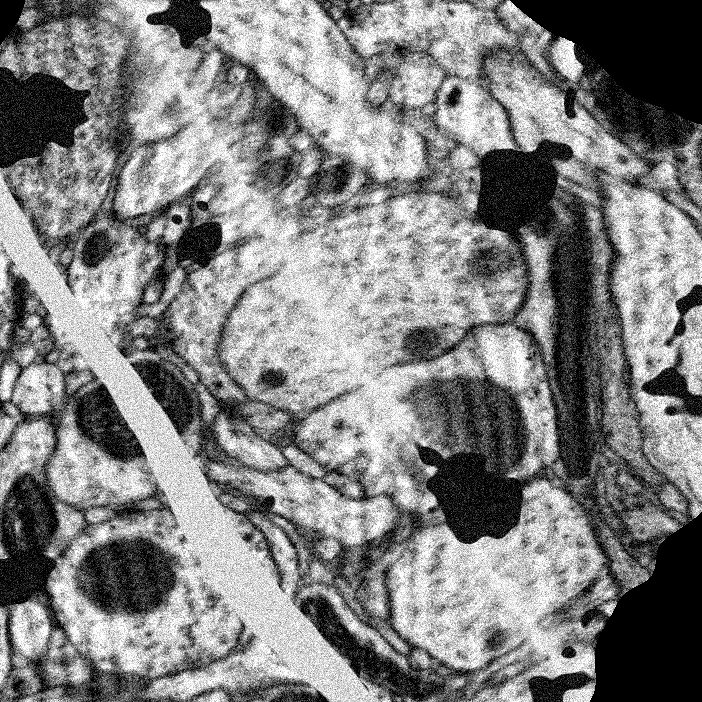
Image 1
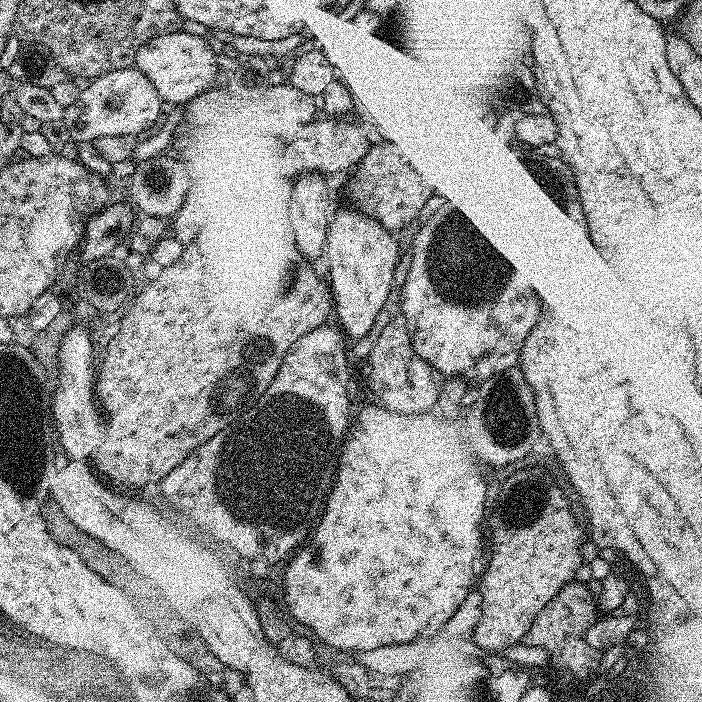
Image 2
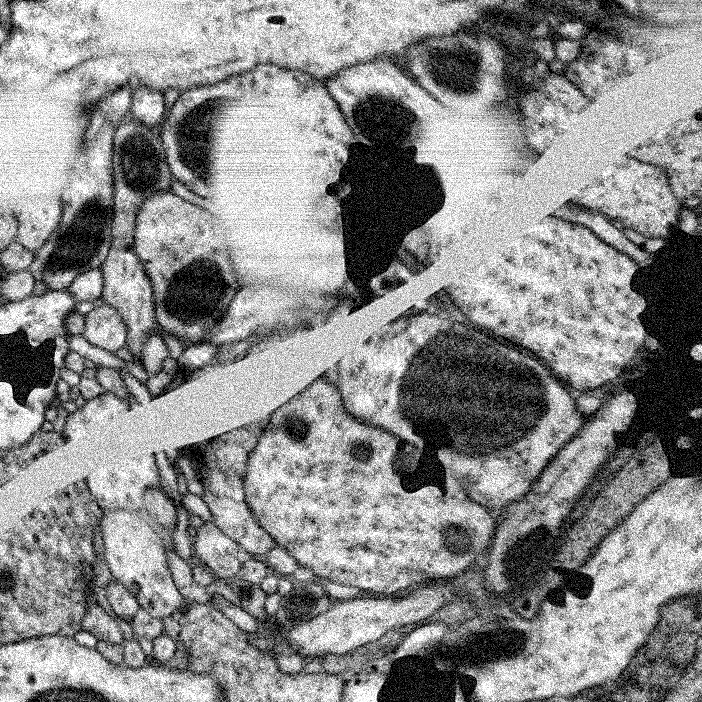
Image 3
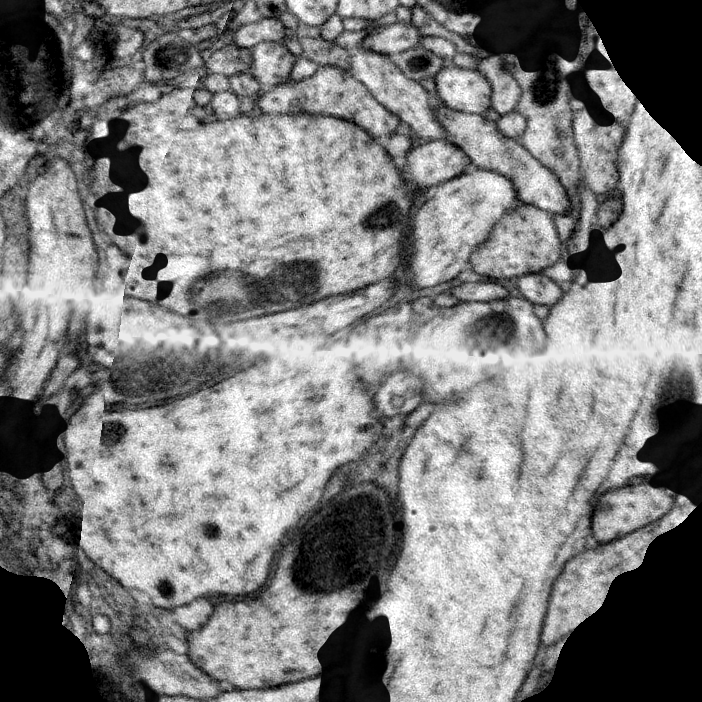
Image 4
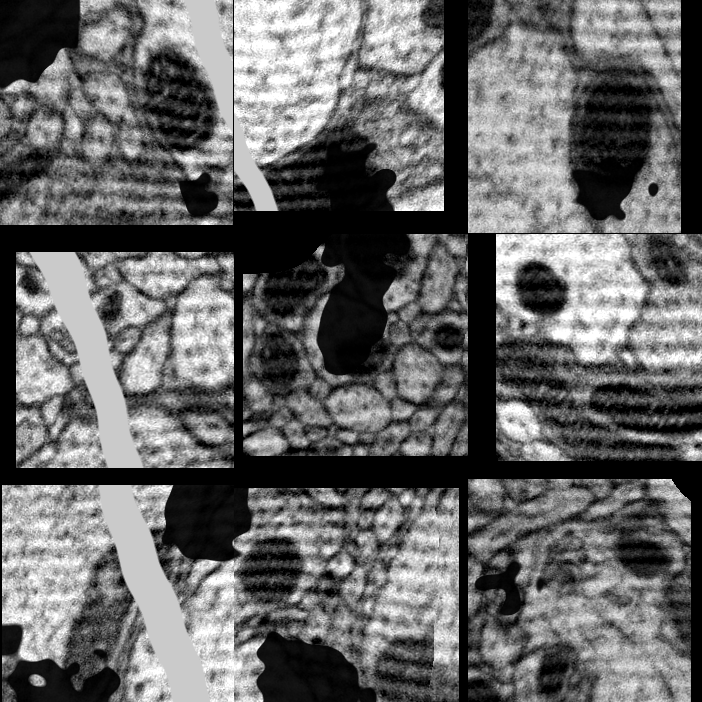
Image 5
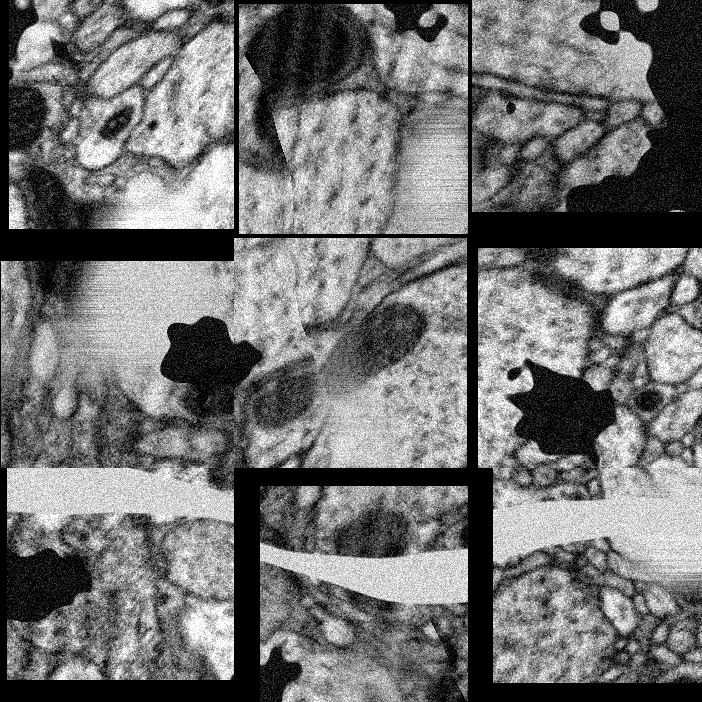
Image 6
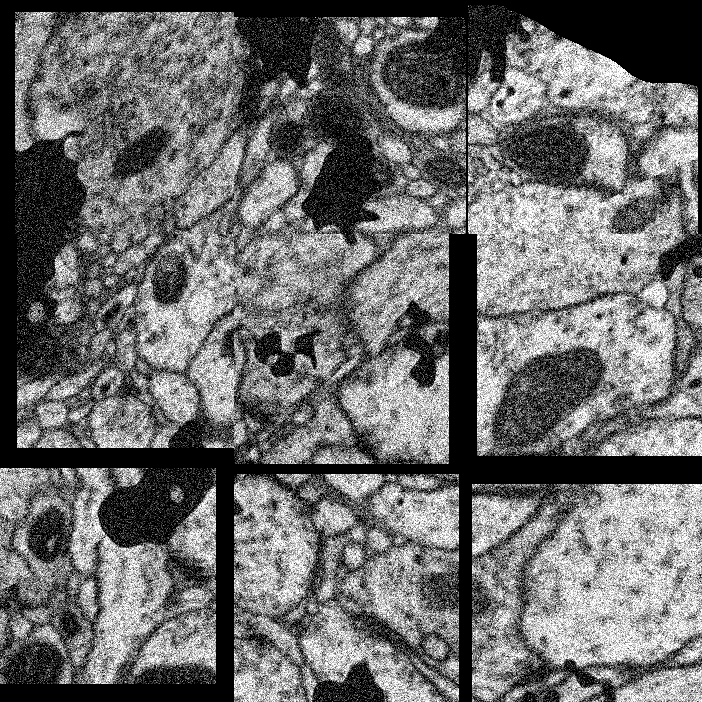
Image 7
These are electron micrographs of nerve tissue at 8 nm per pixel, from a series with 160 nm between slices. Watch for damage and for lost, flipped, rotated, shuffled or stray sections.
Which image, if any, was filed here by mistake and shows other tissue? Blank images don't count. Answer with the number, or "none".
none

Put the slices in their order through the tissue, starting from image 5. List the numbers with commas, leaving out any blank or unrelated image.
5, 6, 4, 2, 3, 1, 7

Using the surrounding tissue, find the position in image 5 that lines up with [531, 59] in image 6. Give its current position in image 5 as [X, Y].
[571, 651]

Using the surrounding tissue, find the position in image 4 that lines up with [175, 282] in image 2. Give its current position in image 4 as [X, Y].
[210, 158]

